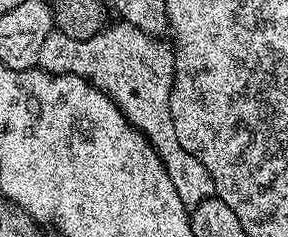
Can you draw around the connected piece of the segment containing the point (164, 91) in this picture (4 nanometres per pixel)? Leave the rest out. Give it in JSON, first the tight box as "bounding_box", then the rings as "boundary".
{"bounding_box":[36,22,214,210],"boundary":[[[124,22],[110,23],[95,38],[80,40],[79,38],[67,38],[67,34],[53,31],[43,38],[43,47],[39,50],[39,58],[36,67],[42,68],[45,72],[50,72],[52,76],[78,76],[88,80],[101,92],[106,92],[111,100],[121,107],[121,113],[129,119],[129,123],[134,128],[143,132],[149,140],[149,144],[159,154],[161,161],[165,163],[167,174],[179,192],[179,198],[183,198],[185,207],[192,210],[204,200],[214,199],[213,183],[211,174],[183,146],[179,146],[179,138],[175,138],[175,122],[171,122],[171,90],[173,89],[173,57],[174,53],[168,47],[165,48],[160,43],[160,39],[149,36],[143,30]]]}

